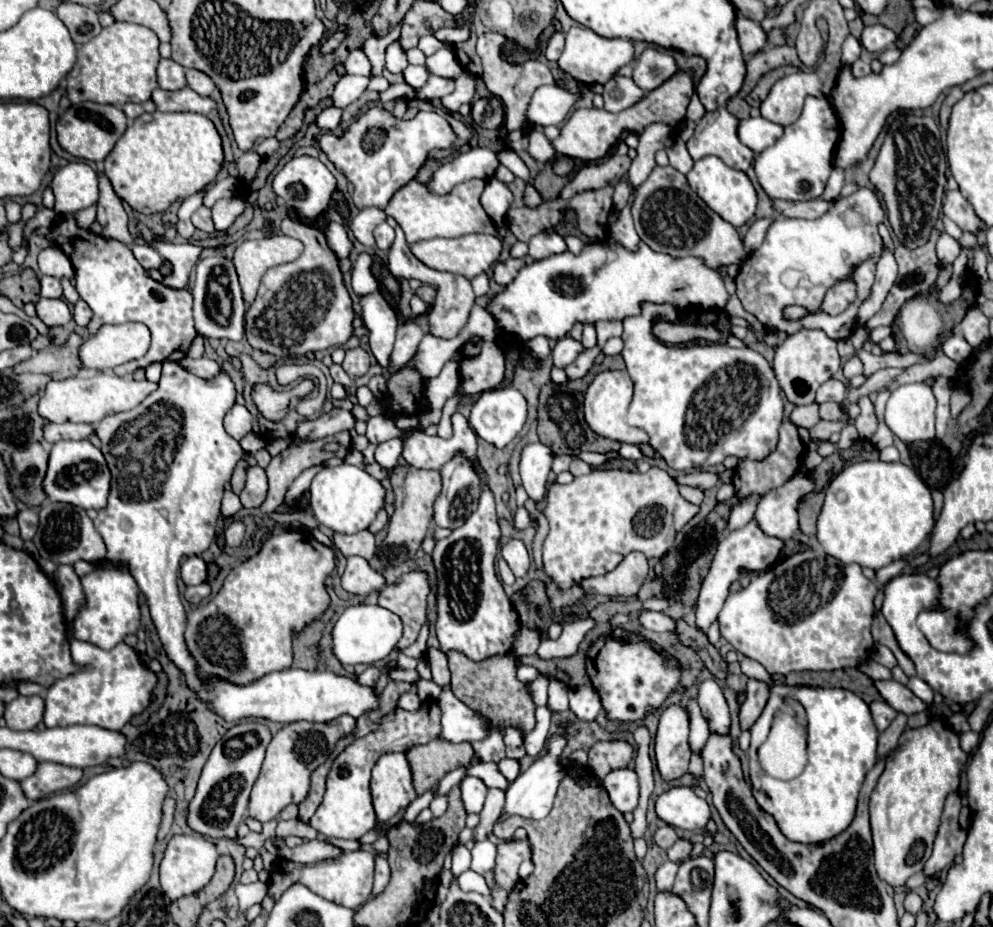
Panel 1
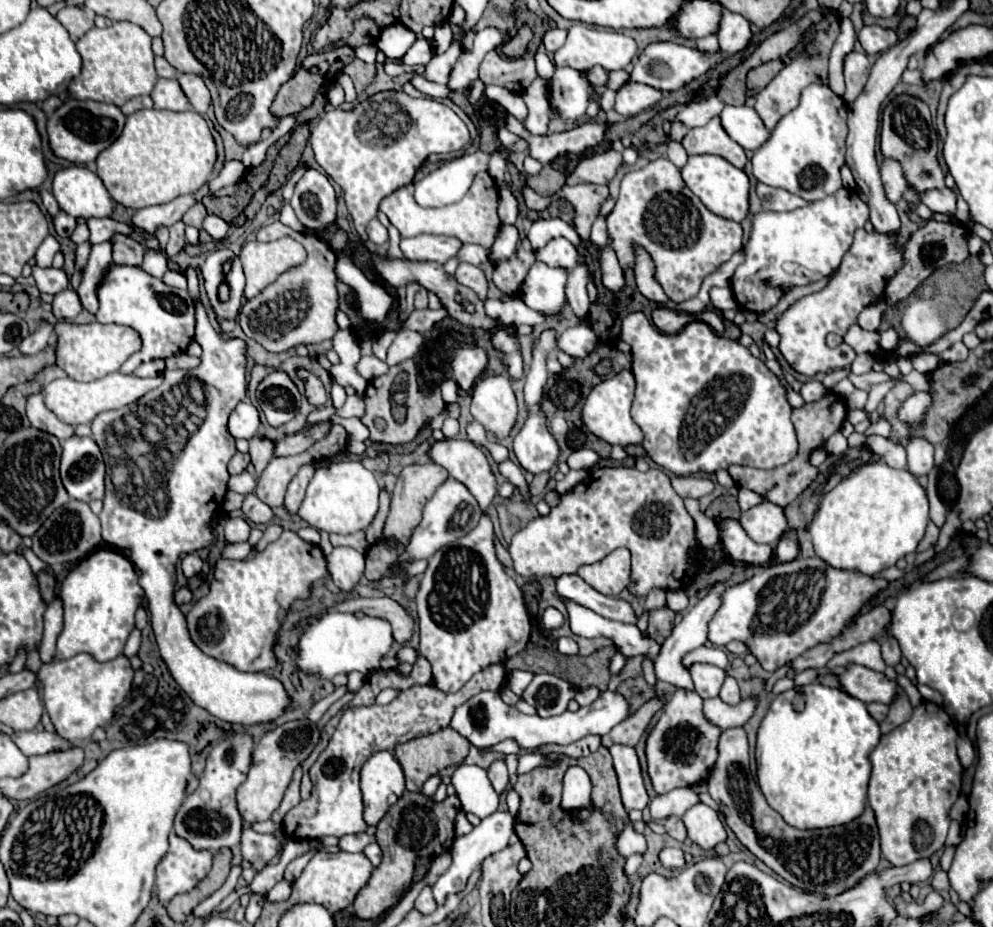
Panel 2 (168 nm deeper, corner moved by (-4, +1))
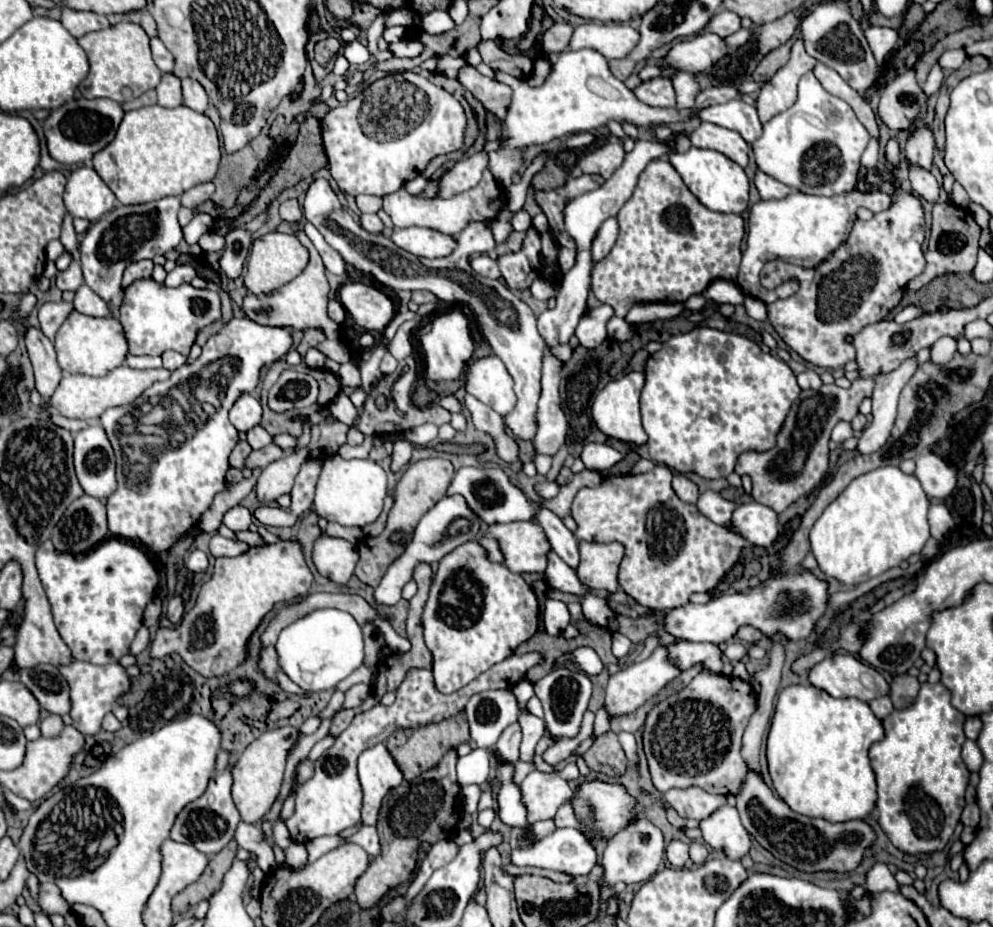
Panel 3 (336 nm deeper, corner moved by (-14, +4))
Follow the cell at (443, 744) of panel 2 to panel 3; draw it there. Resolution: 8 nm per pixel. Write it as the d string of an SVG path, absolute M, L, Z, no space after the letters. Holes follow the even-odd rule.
M458 712L456 716L436 722L436 724L394 730L392 736L388 736L388 740L386 740L386 748L388 748L390 756L394 758L396 766L400 768L402 776L406 780L412 780L414 776L420 776L422 772L426 772L426 768L434 768L434 764L438 764L438 760L442 760L442 756L446 754L446 748L456 748L458 744L468 742L468 740L470 740L470 734L468 734L466 714Z

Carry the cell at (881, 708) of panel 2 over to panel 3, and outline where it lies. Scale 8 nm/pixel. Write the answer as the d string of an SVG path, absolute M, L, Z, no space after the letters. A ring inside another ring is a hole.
M880 696L880 698L874 698L868 702L868 706L872 708L872 712L876 714L876 718L886 718L894 708L892 708L892 702L890 702L890 696Z

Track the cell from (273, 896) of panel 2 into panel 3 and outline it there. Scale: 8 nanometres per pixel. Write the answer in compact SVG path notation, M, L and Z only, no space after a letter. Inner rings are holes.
M322 836L322 838L316 838L316 840L310 840L308 844L306 844L306 848L308 848L308 862L314 862L316 858L320 858L322 854L326 854L326 852L330 852L330 850L334 850L336 846L342 846L344 844L344 840L340 838L340 836Z

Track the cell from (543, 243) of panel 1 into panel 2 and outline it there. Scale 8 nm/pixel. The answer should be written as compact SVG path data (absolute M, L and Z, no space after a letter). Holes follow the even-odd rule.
M554 237L542 249L536 251L536 259L572 271L578 265L578 251L566 237Z

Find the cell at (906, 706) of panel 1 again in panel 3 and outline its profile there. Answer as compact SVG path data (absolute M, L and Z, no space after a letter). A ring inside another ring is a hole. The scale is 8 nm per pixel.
M832 654L832 656L826 656L822 662L818 662L818 664L812 666L812 670L808 674L808 680L810 680L810 684L814 688L824 690L824 692L828 692L834 698L854 696L858 700L870 702L870 700L874 700L874 698L890 692L890 686L886 684L886 680L882 678L882 674L874 672L874 668L870 668L868 664L862 664L862 660L858 660L852 654Z

